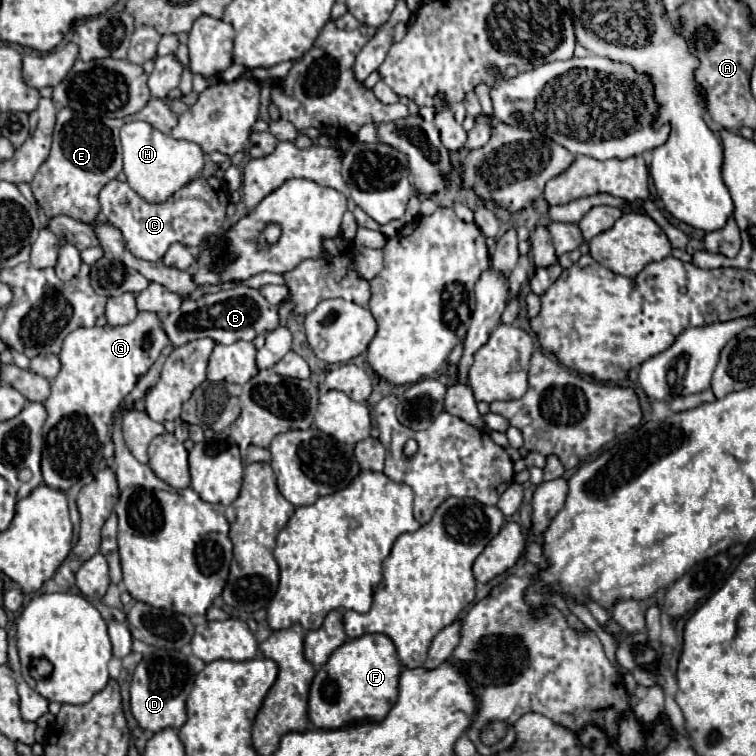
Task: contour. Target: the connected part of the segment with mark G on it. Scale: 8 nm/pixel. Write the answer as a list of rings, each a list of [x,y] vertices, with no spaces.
[[[139,312],[137,318],[125,326],[93,326],[93,328],[77,328],[63,340],[63,350],[59,354],[61,372],[51,384],[51,396],[45,402],[47,420],[43,426],[43,458],[41,472],[43,480],[51,488],[69,490],[73,484],[81,480],[91,466],[101,462],[101,450],[109,440],[109,424],[115,410],[121,406],[125,396],[135,388],[137,380],[149,370],[149,366],[159,358],[161,350],[169,344],[169,338],[161,326],[161,316],[155,312]]]

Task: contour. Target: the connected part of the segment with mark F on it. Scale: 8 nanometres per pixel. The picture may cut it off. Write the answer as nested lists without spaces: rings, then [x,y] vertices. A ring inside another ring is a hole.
[[[365,634],[341,644],[317,670],[309,690],[309,720],[317,728],[335,730],[351,722],[383,720],[397,700],[401,664],[385,634]]]

